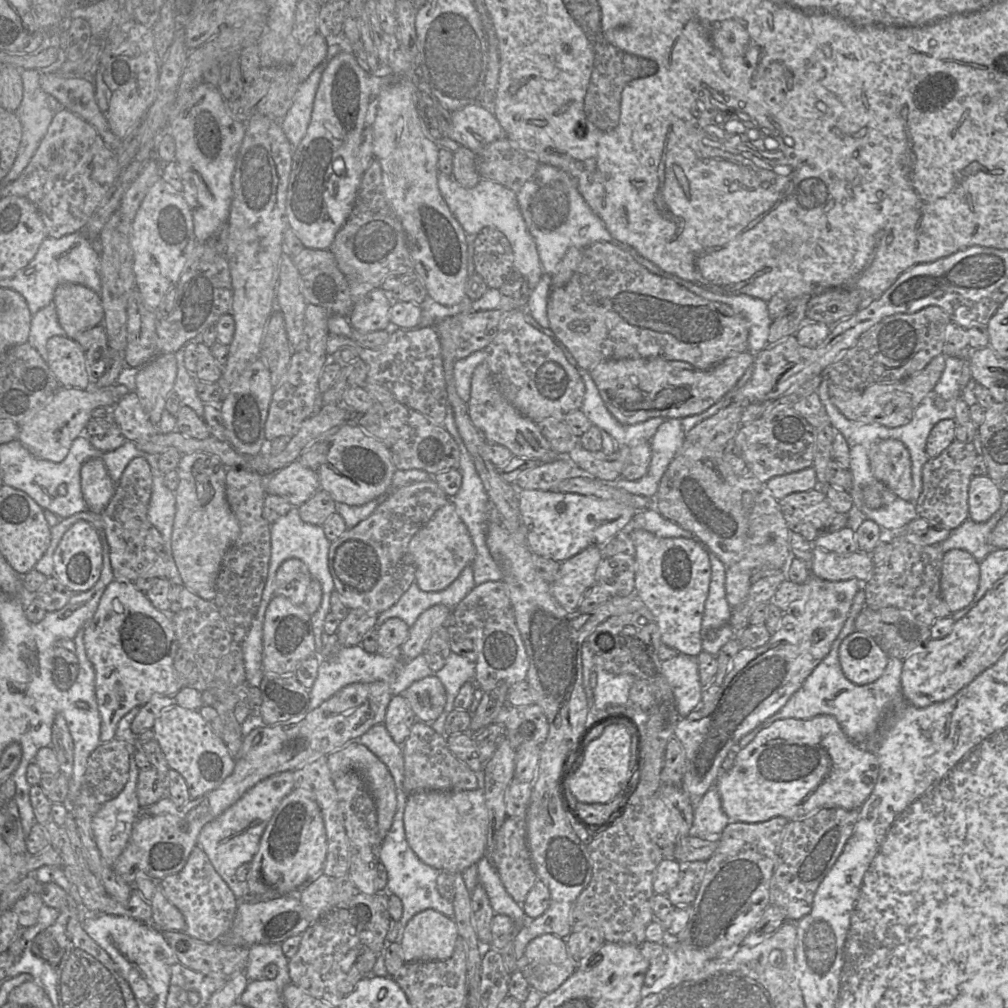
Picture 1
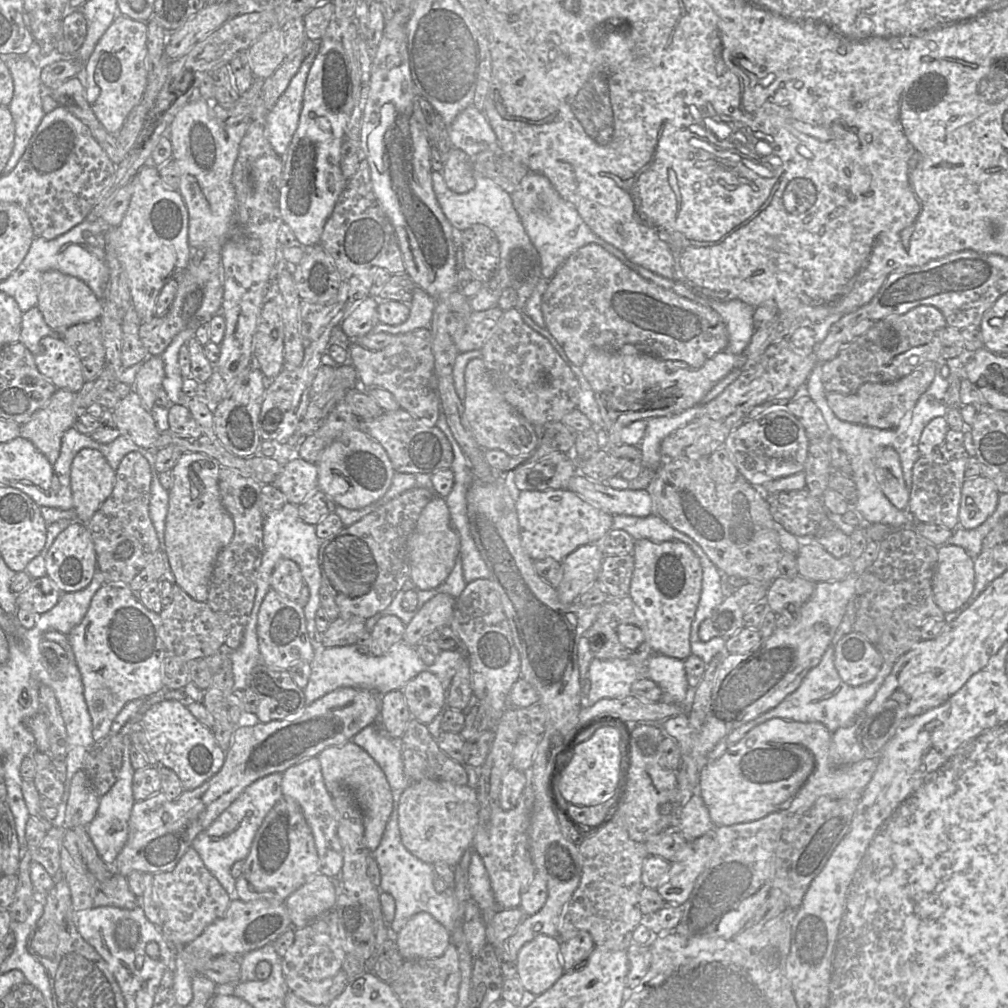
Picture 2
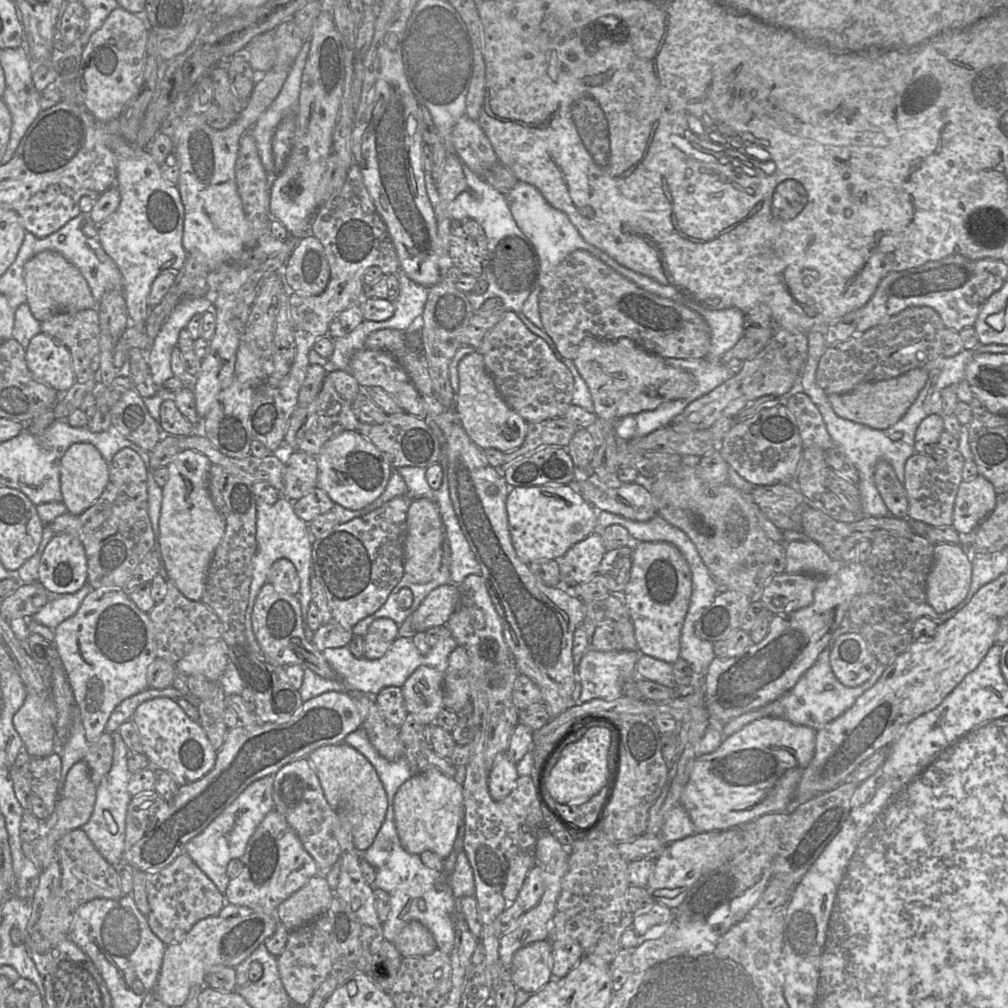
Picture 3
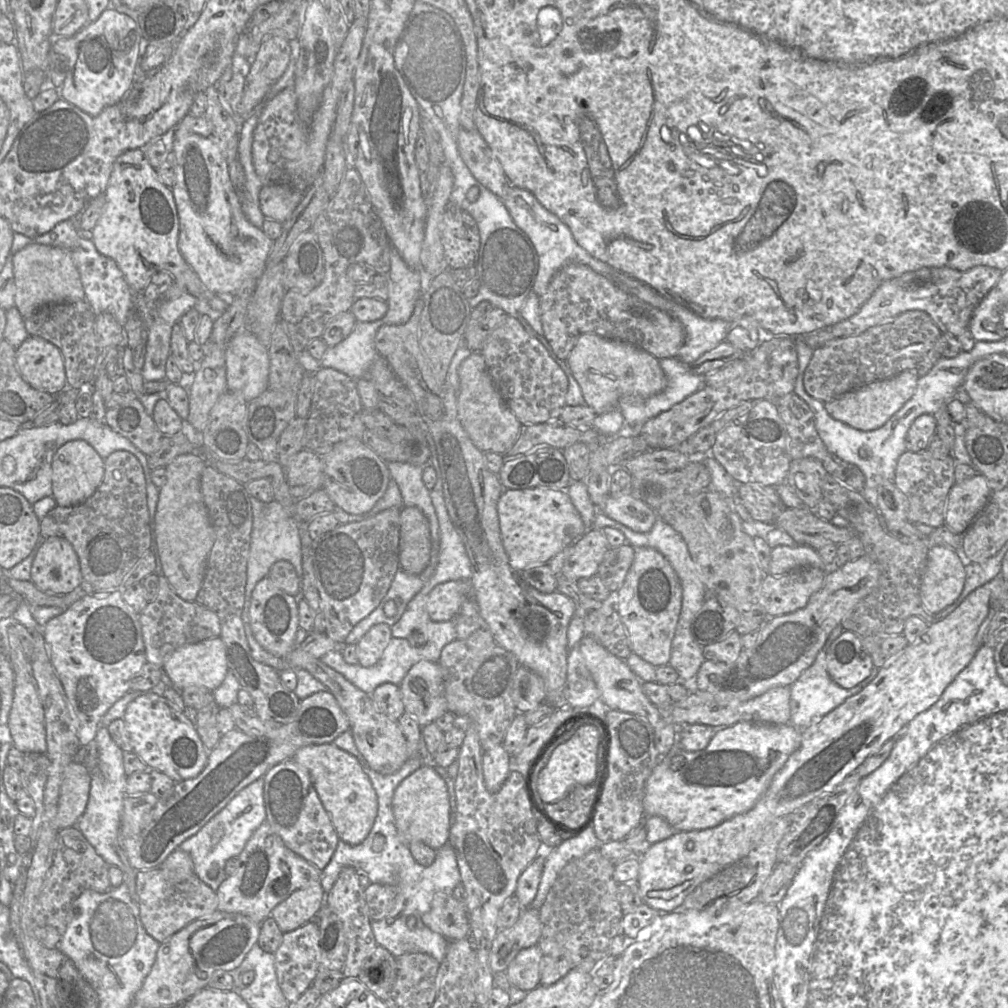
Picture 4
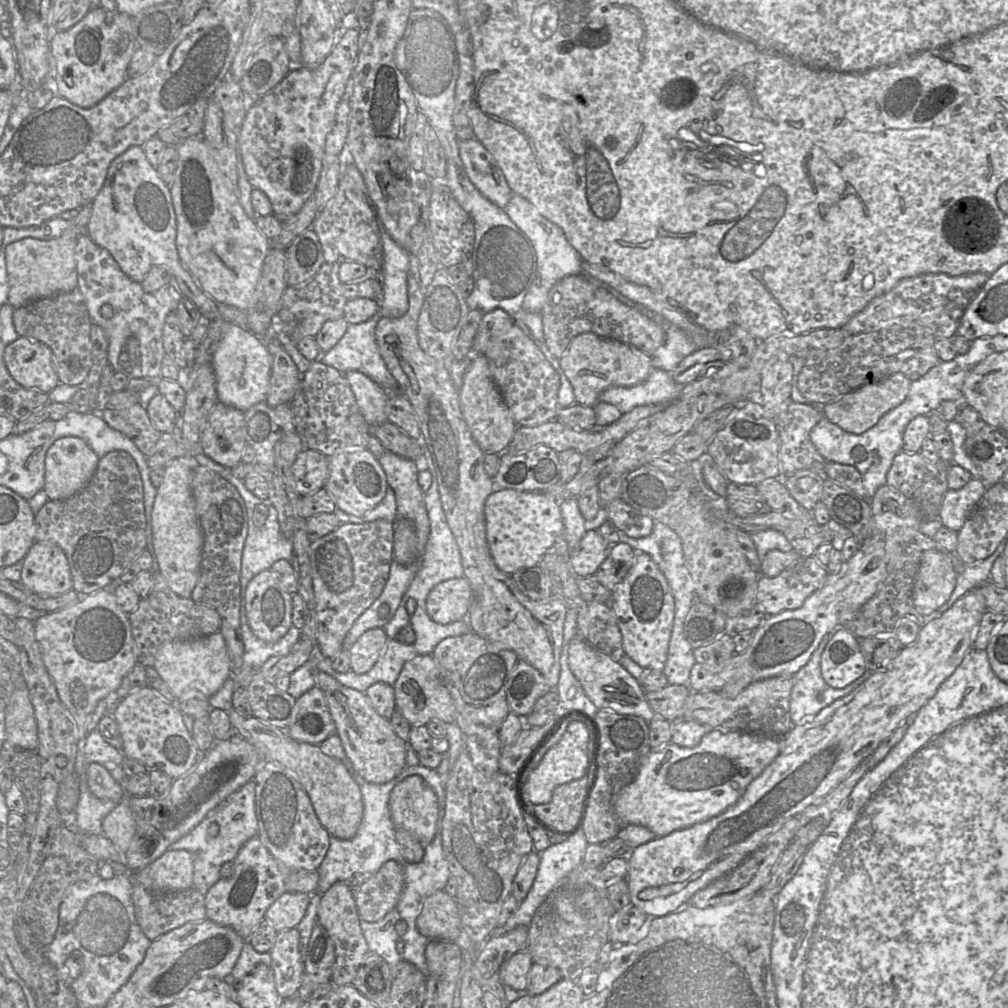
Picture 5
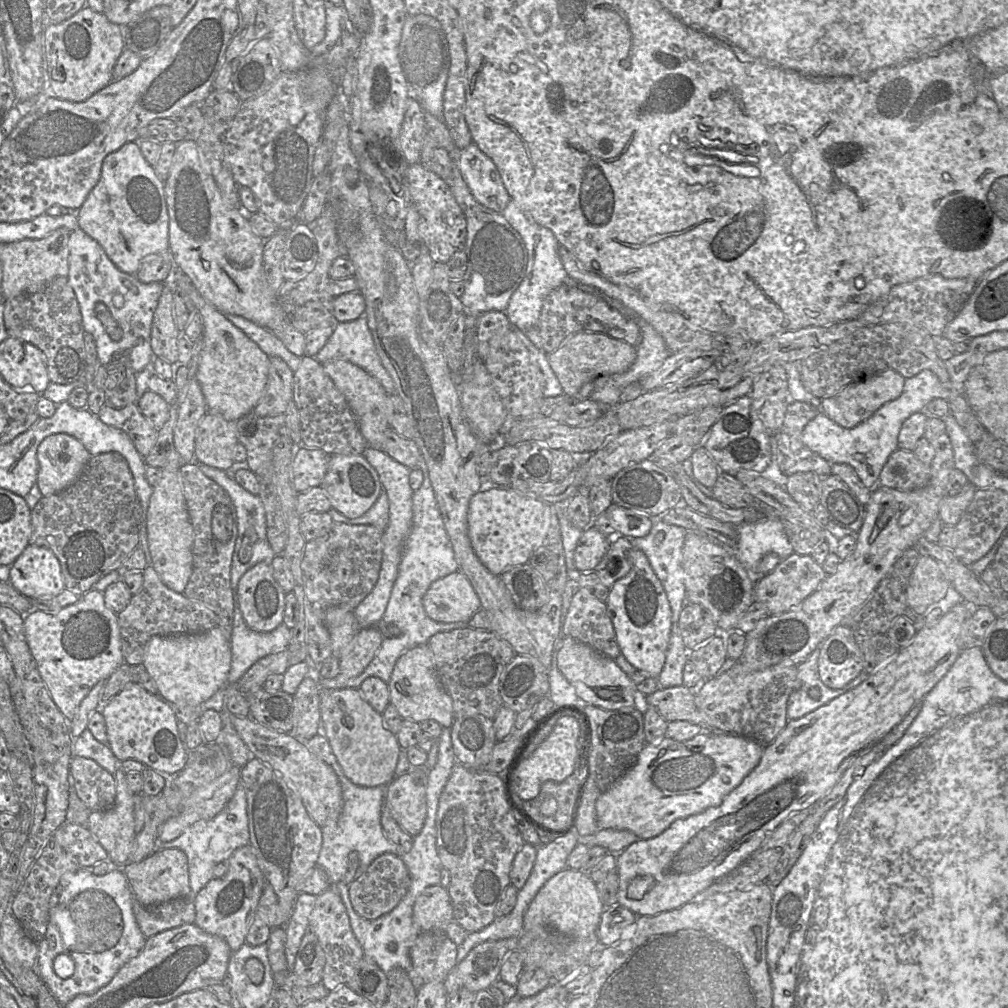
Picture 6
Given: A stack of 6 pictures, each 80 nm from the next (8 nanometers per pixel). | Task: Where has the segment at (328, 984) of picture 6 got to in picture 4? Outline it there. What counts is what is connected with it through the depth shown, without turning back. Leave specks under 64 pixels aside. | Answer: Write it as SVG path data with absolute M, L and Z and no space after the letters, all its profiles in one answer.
M345 867L331 891L324 896L324 905L327 905L342 920L346 931L347 954L341 969L344 979L357 978L364 961L378 946L371 928L372 920L368 914L364 889L360 885L356 869Z

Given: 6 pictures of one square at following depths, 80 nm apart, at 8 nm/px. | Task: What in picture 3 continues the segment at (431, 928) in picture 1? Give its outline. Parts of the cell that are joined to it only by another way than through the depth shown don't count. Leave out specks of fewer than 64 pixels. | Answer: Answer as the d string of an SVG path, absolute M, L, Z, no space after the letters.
M418 921L407 923L392 943L402 957L423 956L437 949L431 932Z

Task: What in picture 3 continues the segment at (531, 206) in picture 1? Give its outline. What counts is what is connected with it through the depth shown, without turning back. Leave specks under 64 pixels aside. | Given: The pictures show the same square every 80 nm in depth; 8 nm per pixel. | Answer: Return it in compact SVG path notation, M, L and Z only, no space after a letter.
M518 182L506 194L506 199L517 226L532 242L539 256L538 286L530 293L521 311L521 313L535 326L542 329L539 312L539 296L542 288L548 287L550 277L552 276L555 268L570 253L576 250L588 251L590 254L613 268L616 272L635 283L635 278L638 277L638 273L620 265L606 252L587 243L580 235L577 228L571 223L568 216L561 210L551 206L535 186L525 182Z

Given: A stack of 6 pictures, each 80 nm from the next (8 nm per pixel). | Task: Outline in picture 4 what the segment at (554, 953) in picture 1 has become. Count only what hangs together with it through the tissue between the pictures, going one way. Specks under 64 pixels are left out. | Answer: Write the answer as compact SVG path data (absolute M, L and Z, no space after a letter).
M537 945L518 952L506 970L511 986L524 992L530 992L540 985L539 965L542 960Z

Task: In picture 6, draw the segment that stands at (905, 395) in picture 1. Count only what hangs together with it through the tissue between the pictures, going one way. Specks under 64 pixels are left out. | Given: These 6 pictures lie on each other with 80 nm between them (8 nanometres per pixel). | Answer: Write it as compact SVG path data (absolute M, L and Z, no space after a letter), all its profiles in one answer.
M884 370L850 384L834 396L821 400L821 411L838 425L851 429L870 418L887 402L898 398L904 388L905 378L894 370Z

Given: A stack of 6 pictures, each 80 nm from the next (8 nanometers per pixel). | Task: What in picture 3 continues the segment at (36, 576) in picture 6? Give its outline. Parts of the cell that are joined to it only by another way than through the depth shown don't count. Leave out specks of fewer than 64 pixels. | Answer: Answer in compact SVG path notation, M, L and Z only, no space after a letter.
M72 534L55 535L45 547L38 580L49 594L73 594L87 583L88 565L81 541Z

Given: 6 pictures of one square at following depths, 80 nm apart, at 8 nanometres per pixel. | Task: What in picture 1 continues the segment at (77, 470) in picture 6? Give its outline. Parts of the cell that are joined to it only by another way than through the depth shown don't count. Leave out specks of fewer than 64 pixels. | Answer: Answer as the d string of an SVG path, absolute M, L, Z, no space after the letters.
M91 458L81 467L81 491L88 511L102 513L111 500L115 484L101 458Z

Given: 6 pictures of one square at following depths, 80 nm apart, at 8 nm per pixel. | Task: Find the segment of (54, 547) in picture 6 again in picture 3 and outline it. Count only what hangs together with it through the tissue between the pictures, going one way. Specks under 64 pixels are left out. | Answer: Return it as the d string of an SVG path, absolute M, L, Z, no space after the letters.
M130 448L117 452L108 463L108 483L95 503L79 515L66 512L50 524L55 535L72 534L84 546L88 577L94 590L121 587L146 558L154 546L154 535L148 515L147 471L142 458Z

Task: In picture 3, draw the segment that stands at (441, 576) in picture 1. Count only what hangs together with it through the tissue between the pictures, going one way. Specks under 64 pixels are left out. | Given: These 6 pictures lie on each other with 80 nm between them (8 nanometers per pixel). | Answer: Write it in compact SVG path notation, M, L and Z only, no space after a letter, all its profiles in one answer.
M427 498L413 499L407 513L404 571L415 583L426 584L436 576L441 566L443 541L444 525L438 504Z

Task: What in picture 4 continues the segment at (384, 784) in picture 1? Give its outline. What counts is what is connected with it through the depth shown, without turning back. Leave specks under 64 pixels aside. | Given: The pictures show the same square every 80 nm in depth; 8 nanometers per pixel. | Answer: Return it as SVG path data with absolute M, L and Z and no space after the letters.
M333 743L304 746L291 759L308 770L339 839L350 845L362 843L376 819L378 800L370 778L357 759Z

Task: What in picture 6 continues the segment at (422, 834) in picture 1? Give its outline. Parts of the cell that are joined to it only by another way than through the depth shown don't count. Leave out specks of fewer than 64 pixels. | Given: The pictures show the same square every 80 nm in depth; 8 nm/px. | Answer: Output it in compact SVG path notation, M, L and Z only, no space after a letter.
M426 771L404 773L386 786L386 806L401 828L412 837L424 825L426 804Z

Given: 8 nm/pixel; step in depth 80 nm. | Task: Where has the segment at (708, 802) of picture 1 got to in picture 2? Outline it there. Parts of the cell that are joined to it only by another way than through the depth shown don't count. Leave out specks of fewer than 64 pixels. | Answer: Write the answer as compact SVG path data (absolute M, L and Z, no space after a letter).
M698 793L693 794L682 806L678 832L686 841L692 842L703 835L713 834L714 829L715 825L702 797Z

